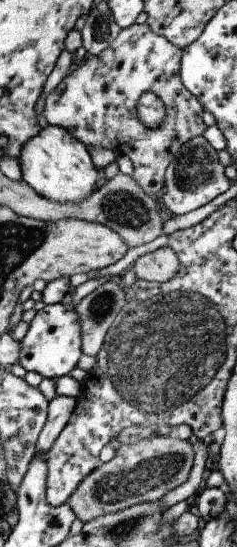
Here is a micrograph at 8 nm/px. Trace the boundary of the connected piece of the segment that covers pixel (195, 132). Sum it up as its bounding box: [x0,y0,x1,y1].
[44,24,207,195]

